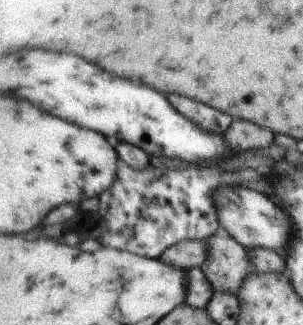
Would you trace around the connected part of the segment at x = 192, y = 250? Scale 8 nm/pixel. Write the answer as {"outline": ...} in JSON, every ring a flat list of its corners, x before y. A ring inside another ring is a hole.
{"outline":[[181,241,162,254,161,260,169,266,188,271,201,268,208,255,207,241]]}

